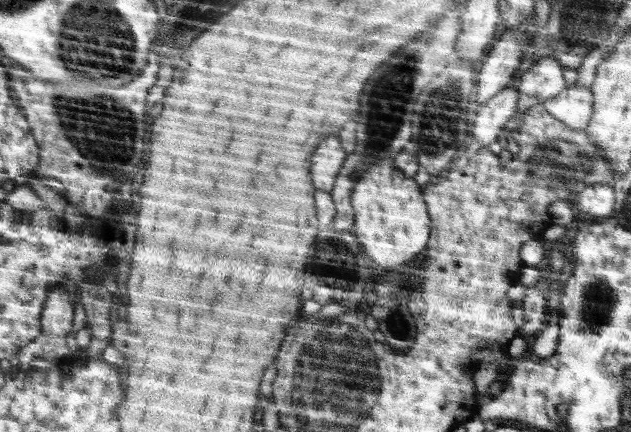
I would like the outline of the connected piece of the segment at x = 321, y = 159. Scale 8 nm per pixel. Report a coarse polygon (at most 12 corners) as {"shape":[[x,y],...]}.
{"shape":[[339,134],[313,154],[313,186],[330,193],[347,161]]}

